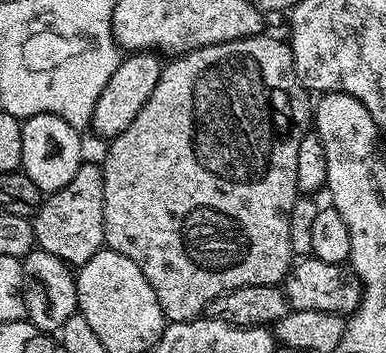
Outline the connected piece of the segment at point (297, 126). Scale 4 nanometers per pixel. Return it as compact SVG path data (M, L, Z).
M269 34L253 35L247 39L228 41L220 45L208 45L204 49L187 51L171 58L152 89L152 97L144 101L144 109L136 113L132 125L115 139L109 140L106 160L101 160L104 181L104 237L105 246L111 251L128 257L144 273L163 315L172 323L183 323L199 318L204 309L216 297L232 289L248 285L278 285L290 272L296 256L292 249L292 237L288 235L292 205L300 198L296 185L296 153L300 153L300 141L312 127L312 95L296 77L289 42L269 39Z

